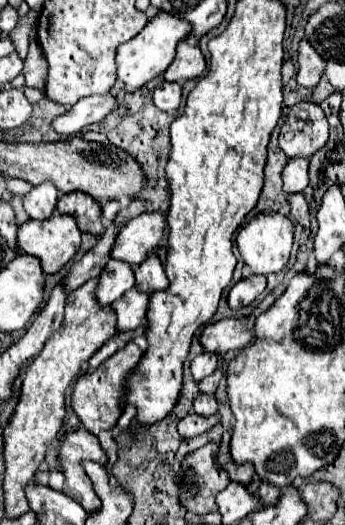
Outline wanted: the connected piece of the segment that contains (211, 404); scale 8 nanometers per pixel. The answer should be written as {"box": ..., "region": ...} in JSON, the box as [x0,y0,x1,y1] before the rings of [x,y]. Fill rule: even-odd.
{"box":[193,394,217,416],"region":[[[199,394],[195,398],[195,402],[193,402],[193,408],[195,408],[195,412],[201,412],[205,416],[211,416],[211,414],[217,412],[217,400],[215,400],[215,396]]]}

